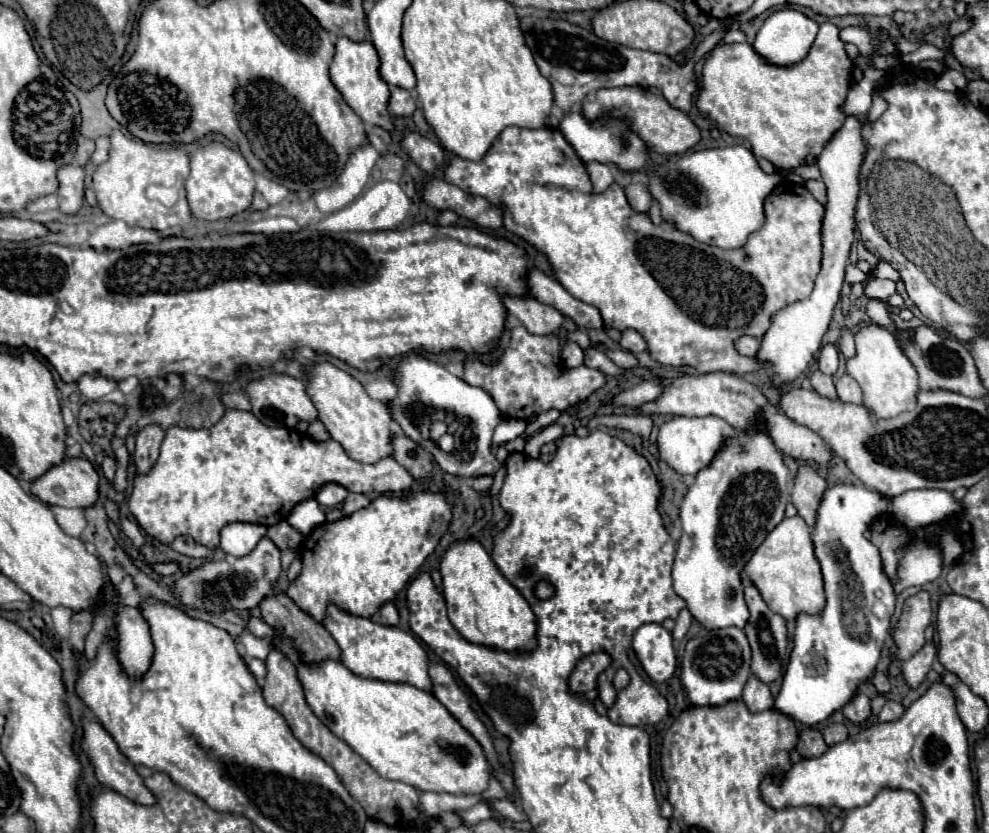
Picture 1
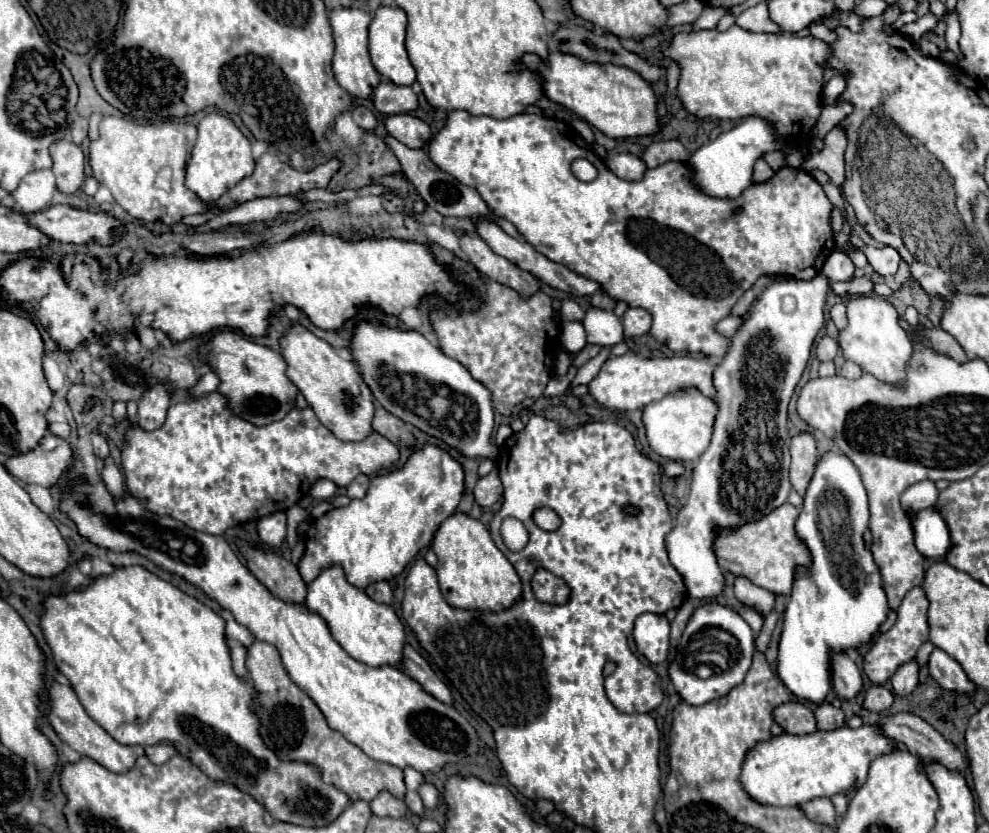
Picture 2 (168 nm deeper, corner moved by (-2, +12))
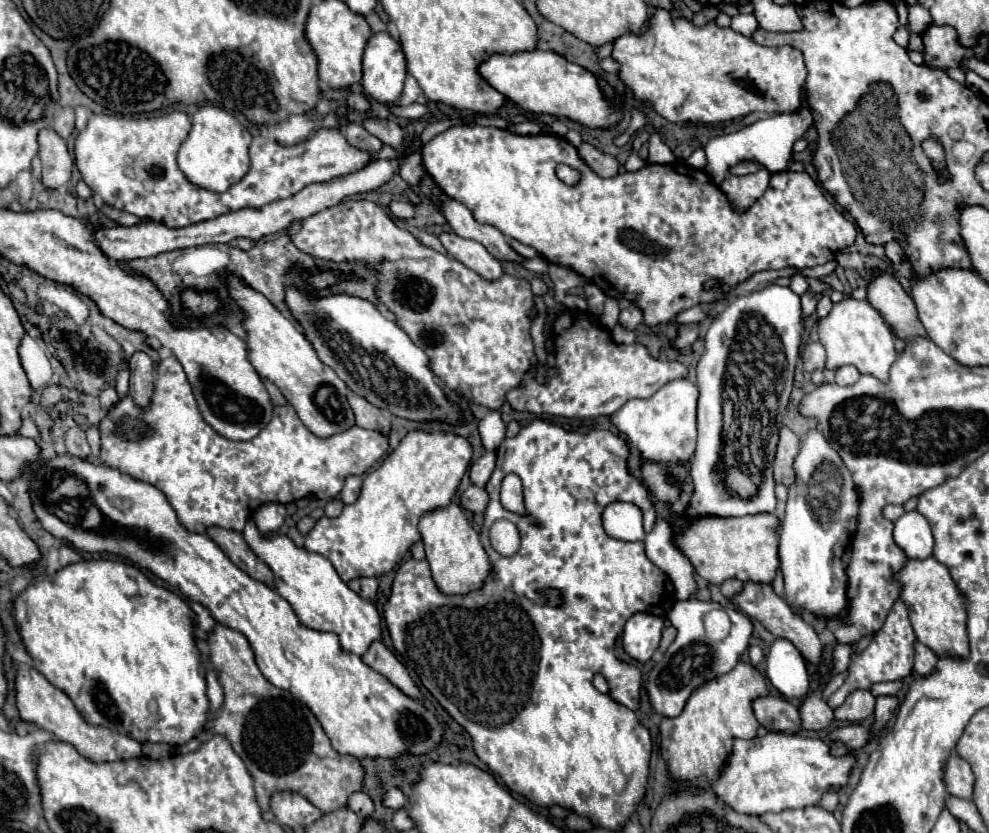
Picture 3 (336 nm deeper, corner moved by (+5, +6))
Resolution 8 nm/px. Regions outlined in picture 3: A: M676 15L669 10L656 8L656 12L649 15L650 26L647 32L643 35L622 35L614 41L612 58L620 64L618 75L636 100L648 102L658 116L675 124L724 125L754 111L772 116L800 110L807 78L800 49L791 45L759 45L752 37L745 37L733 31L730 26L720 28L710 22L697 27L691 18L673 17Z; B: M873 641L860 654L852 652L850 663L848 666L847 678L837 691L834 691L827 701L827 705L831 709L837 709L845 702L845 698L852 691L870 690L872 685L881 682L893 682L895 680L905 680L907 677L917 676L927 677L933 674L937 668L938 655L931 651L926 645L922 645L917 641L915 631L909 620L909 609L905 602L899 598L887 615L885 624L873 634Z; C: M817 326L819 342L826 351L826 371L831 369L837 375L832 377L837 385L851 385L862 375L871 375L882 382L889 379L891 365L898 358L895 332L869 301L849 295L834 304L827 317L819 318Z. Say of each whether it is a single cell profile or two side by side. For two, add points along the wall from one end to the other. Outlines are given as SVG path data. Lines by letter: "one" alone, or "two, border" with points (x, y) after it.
A: one
B: two, border (918, 642), (913, 646), (914, 672)
C: two, border (833, 371), (841, 366), (851, 364), (862, 374)

